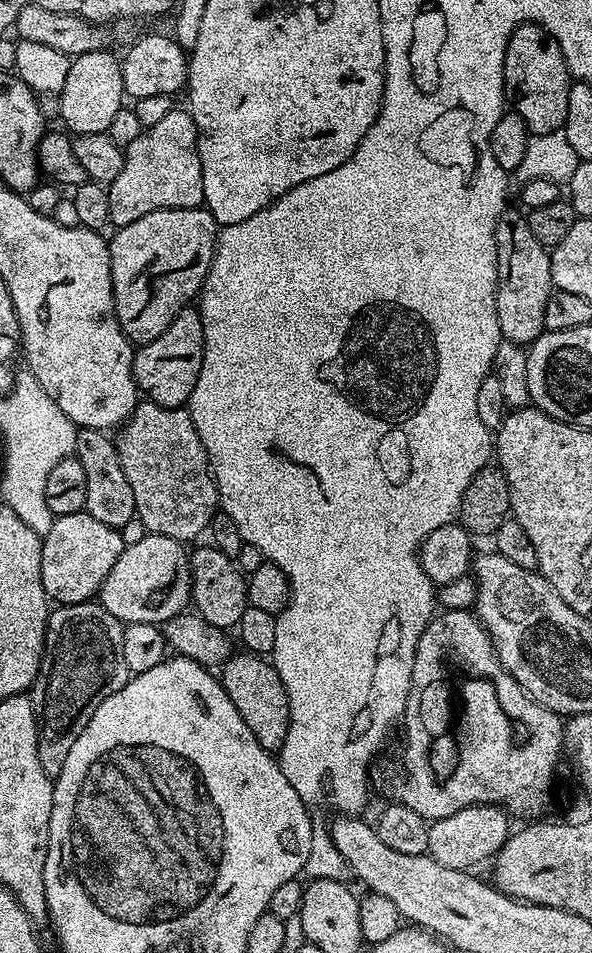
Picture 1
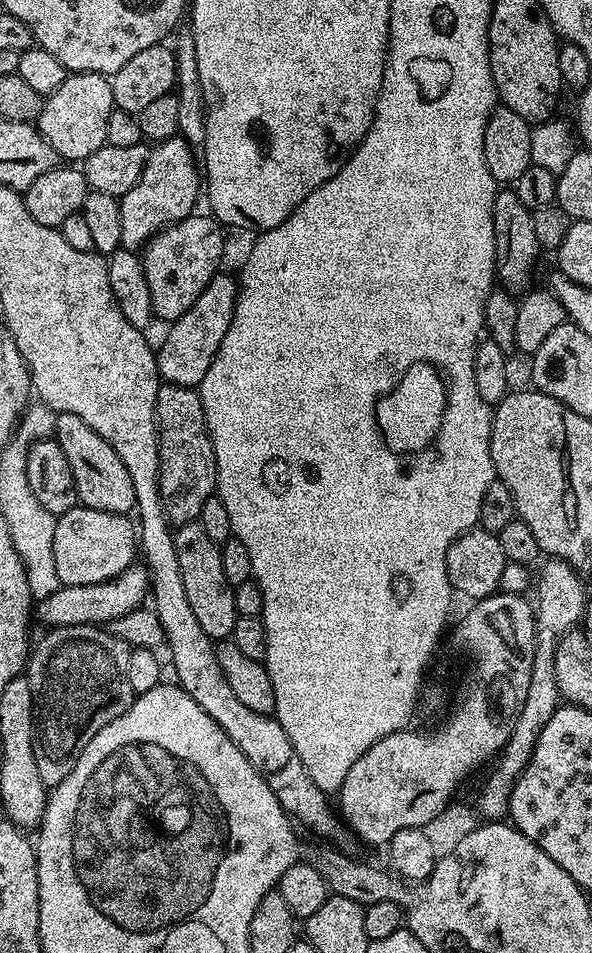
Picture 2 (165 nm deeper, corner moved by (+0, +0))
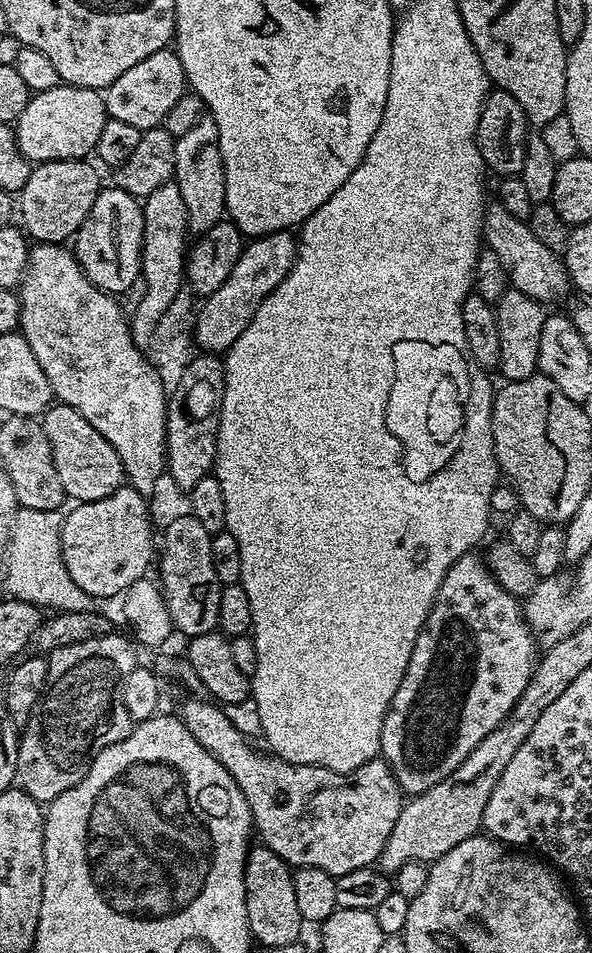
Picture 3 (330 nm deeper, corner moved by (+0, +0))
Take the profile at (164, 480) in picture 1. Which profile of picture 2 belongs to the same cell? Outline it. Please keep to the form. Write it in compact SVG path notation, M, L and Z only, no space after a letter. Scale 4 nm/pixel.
M161 383L156 392L156 426L160 437L160 497L164 503L164 515L172 526L199 521L202 508L216 492L216 455L210 442L199 391L196 388Z

